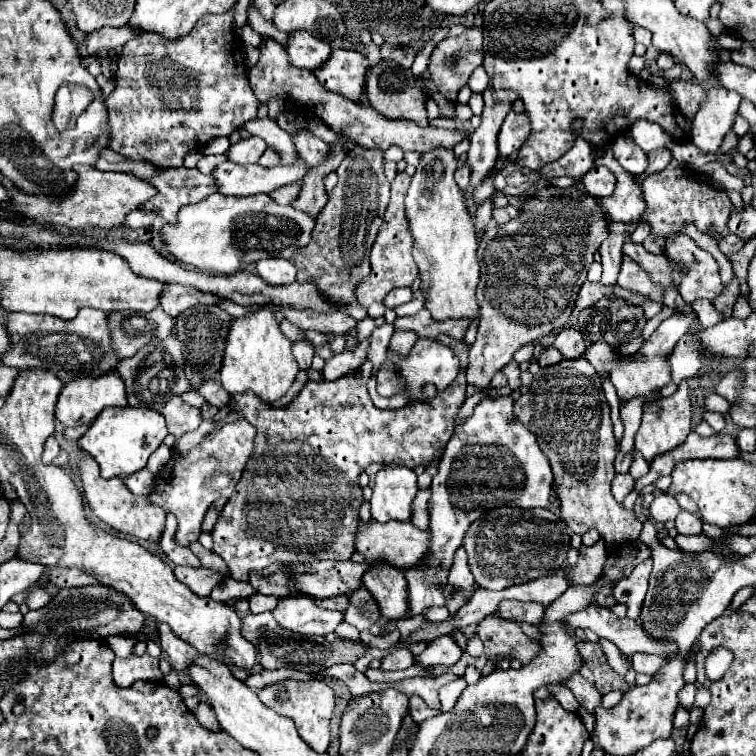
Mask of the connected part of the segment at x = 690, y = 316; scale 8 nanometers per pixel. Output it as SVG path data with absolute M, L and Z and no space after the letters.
M677 313L673 317L667 317L657 329L655 333L643 343L643 347L635 353L635 359L629 363L619 363L613 371L611 371L611 383L617 389L617 395L621 401L629 401L637 395L643 395L645 401L653 401L653 391L657 387L663 387L667 383L671 383L671 371L669 371L669 363L667 363L667 355L673 351L673 347L677 345L677 341L693 327L693 323L697 321L695 313Z

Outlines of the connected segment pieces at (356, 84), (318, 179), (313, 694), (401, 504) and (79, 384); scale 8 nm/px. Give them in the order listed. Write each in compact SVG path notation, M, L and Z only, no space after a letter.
M333 49L329 61L325 61L325 65L321 65L321 69L317 69L317 73L313 75L329 91L335 91L351 101L359 101L367 69L369 61L363 53L349 49Z
M339 135L337 143L331 145L329 161L325 161L325 163L319 165L319 167L311 167L309 173L305 175L301 193L299 193L297 201L291 203L295 209L307 211L311 217L317 217L317 215L319 215L319 211L321 211L321 209L325 207L325 203L327 203L327 193L325 193L323 179L325 179L329 173L337 171L341 159L345 157L345 148L352 148L354 144L354 141L347 139L345 135Z
M319 679L313 681L281 681L275 685L267 685L259 691L259 699L275 709L277 713L289 717L295 721L297 731L301 733L301 739L317 753L325 753L329 747L329 721L333 715L333 707L335 707L335 693L333 689Z
M383 465L375 475L371 517L385 523L391 519L405 521L411 517L409 505L417 493L417 475L403 465Z
M117 371L103 373L101 377L79 377L77 381L69 381L61 389L61 397L57 397L57 409L55 419L65 427L75 427L81 423L91 423L105 407L125 407L127 405L127 393L125 383L121 381L121 375Z

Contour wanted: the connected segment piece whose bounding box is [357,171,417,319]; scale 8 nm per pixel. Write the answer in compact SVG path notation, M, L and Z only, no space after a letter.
M399 171L391 183L391 201L387 205L385 211L385 219L383 225L379 229L377 241L373 243L371 249L371 275L365 277L365 281L361 281L361 285L357 285L357 301L361 301L361 305L365 305L369 317L381 317L385 313L385 305L383 299L391 289L397 287L411 287L413 281L417 279L417 269L413 267L413 257L411 257L411 247L413 247L413 235L409 233L409 221L407 221L407 213L405 213L405 193L409 189L409 181L411 177L405 171Z

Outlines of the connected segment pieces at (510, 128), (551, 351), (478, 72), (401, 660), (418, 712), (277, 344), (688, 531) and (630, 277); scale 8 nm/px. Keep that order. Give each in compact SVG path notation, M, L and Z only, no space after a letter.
M511 111L499 131L499 155L507 157L515 151L519 151L519 147L527 141L531 133L531 125L529 125L529 115L523 113L515 113Z
M545 347L545 349L541 349L541 351L535 355L535 361L537 361L541 367L554 365L557 361L561 361L561 353L557 353L555 347Z
M477 67L471 73L471 77L469 77L469 87L471 87L471 91L473 93L483 93L485 91L485 87L487 87L487 83L489 83L489 77L487 77L487 73L485 73L485 69L483 67Z
M401 649L401 651L389 651L387 657L385 657L385 661L381 663L381 669L385 669L385 671L407 669L407 667L411 667L411 659L413 659L411 651L405 651L405 649Z
M411 695L409 697L409 717L413 723L417 721L423 721L423 719L429 719L431 715L435 715L437 711L431 709L419 695Z
M257 309L257 313L249 313L249 317L233 319L233 325L229 325L223 365L219 371L223 389L229 393L253 391L263 401L279 401L299 373L291 347L293 343L281 333L279 321L273 313L269 313L269 309Z
M683 509L675 519L675 529L683 535L697 535L701 533L701 519L695 513Z
M627 255L621 261L617 285L623 287L623 289L631 289L631 291L649 295L651 301L661 301L661 289L655 287L653 281L649 279L649 275L631 257L627 257Z

